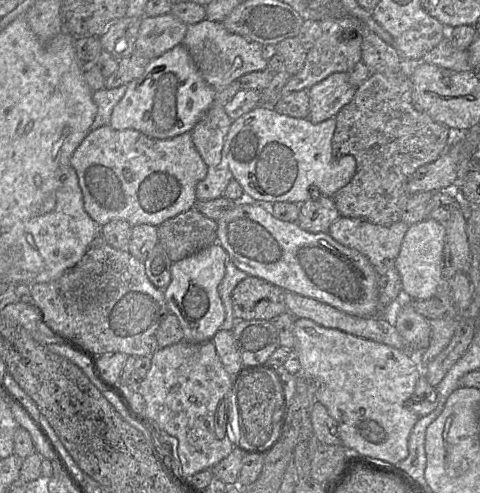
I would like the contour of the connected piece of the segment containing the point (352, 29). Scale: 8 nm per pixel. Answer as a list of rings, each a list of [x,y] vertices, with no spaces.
[[[353,16],[338,19],[326,19],[320,22],[322,34],[314,46],[307,51],[302,69],[287,81],[279,96],[308,90],[313,85],[338,72],[349,72],[358,62],[362,61],[361,43],[364,35],[364,23]]]

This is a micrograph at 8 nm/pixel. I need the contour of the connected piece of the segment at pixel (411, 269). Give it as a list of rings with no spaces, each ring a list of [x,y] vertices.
[[[432,218],[409,226],[395,260],[402,283],[403,294],[412,300],[427,300],[439,291],[443,278],[443,250],[445,245],[445,226]]]

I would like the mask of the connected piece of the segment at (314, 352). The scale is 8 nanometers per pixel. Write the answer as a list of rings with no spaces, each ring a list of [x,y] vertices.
[[[296,318],[293,334],[294,351],[298,354],[298,376],[309,377],[316,382],[315,401],[322,403],[337,422],[341,444],[348,451],[391,463],[400,463],[408,456],[410,433],[420,418],[408,406],[415,385],[421,376],[421,368],[409,350],[400,350],[372,340],[359,338],[338,329],[326,328],[306,318]]]

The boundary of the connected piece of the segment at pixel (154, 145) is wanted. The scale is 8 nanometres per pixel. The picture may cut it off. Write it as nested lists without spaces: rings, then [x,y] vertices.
[[[105,125],[88,133],[70,162],[78,177],[84,209],[99,226],[121,219],[132,227],[140,224],[158,227],[166,220],[194,208],[197,202],[196,185],[207,175],[207,165],[194,146],[191,132],[171,139],[155,139],[134,129],[114,130]]]

